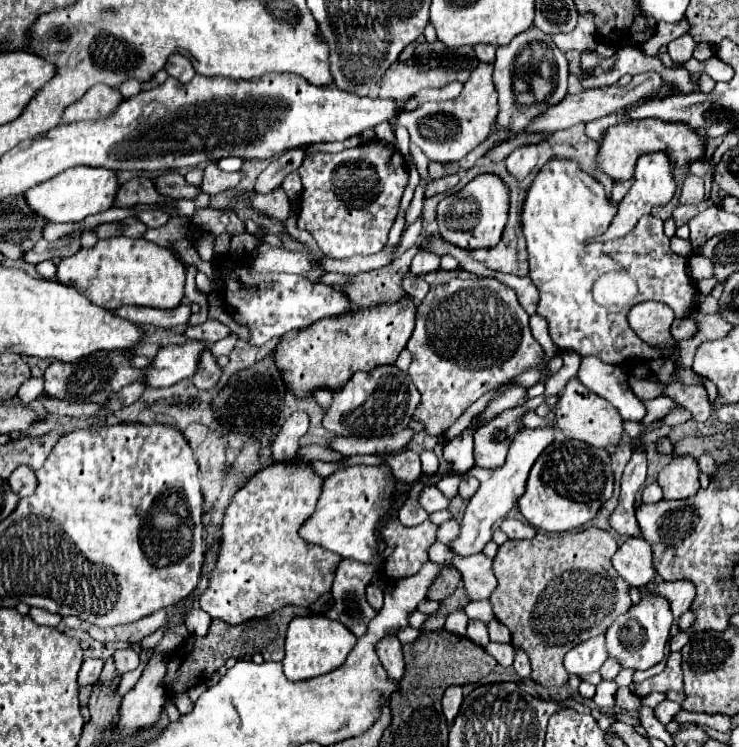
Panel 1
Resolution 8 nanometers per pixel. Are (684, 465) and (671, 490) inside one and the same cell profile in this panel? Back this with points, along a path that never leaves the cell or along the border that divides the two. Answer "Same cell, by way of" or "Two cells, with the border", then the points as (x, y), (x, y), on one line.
Same cell, by way of (674, 474)

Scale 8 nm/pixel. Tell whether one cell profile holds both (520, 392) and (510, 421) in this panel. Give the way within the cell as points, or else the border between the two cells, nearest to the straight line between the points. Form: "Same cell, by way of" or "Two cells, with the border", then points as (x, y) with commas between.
Two cells, with the border (480, 423), (490, 422), (494, 417), (507, 410), (521, 407), (527, 400)

